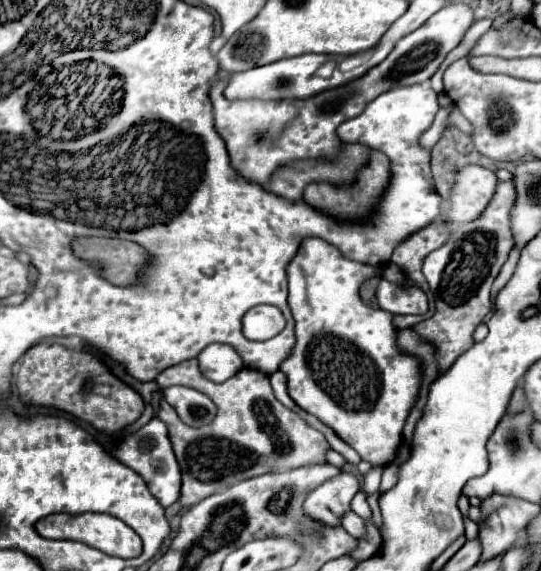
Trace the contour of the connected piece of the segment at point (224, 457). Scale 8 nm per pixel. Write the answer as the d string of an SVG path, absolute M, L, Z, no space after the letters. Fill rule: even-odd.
M184 360L172 368L166 368L156 382L160 388L186 384L188 388L196 390L200 384L200 392L204 392L218 406L216 418L196 432L184 432L184 424L166 424L182 472L180 504L184 506L194 506L196 502L214 494L220 484L236 484L266 472L284 472L312 462L326 462L324 452L330 446L328 442L324 444L324 436L274 398L264 372L242 368L230 380L216 384L204 380L196 360Z

